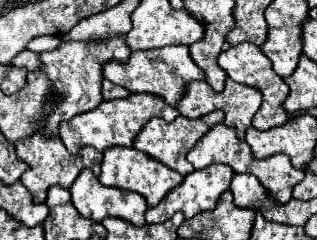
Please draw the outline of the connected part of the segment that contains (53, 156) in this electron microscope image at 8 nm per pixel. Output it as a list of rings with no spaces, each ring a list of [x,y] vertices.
[[[36,132],[36,134],[30,136],[28,140],[18,142],[18,144],[16,144],[16,152],[18,152],[20,160],[26,160],[26,164],[30,166],[30,168],[22,174],[20,182],[30,190],[32,200],[34,200],[36,204],[40,204],[40,202],[46,200],[46,192],[48,192],[50,186],[56,186],[56,184],[58,184],[58,186],[62,186],[62,188],[70,188],[72,182],[76,180],[78,172],[82,172],[84,168],[90,168],[90,170],[94,172],[94,176],[100,176],[102,154],[100,154],[96,148],[90,148],[90,146],[88,146],[88,148],[82,148],[82,150],[80,150],[80,156],[72,156],[72,154],[64,148],[64,144],[62,144],[60,138],[50,138],[50,140],[46,140],[40,132]]]

